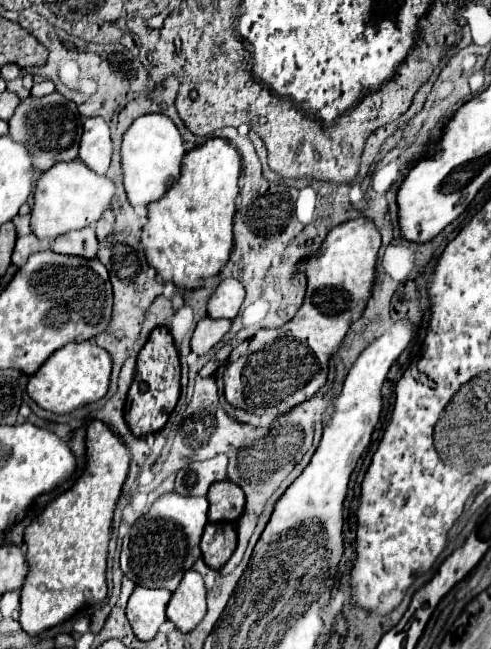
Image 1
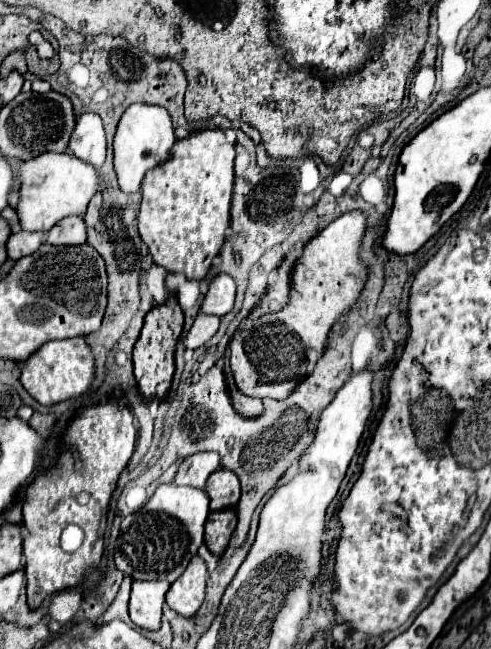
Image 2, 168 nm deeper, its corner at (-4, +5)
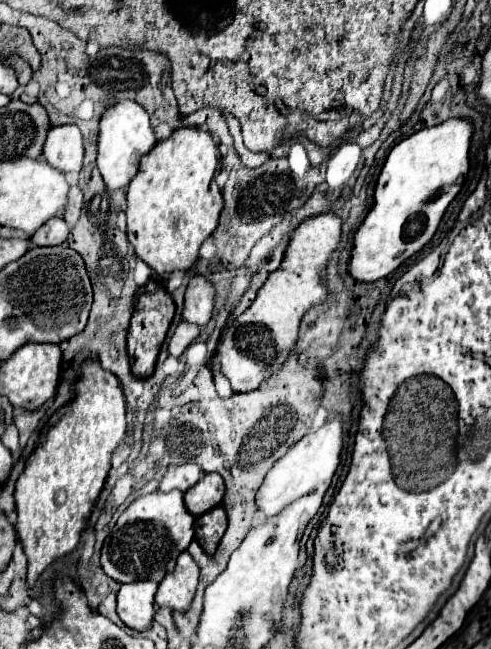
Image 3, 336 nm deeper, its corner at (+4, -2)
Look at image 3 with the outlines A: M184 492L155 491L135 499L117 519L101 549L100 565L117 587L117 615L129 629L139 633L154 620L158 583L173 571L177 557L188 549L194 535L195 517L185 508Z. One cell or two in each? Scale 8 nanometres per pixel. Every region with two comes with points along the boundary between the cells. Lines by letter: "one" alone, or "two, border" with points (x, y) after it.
A: two, border (157, 584), (152, 579), (143, 579), (118, 585)

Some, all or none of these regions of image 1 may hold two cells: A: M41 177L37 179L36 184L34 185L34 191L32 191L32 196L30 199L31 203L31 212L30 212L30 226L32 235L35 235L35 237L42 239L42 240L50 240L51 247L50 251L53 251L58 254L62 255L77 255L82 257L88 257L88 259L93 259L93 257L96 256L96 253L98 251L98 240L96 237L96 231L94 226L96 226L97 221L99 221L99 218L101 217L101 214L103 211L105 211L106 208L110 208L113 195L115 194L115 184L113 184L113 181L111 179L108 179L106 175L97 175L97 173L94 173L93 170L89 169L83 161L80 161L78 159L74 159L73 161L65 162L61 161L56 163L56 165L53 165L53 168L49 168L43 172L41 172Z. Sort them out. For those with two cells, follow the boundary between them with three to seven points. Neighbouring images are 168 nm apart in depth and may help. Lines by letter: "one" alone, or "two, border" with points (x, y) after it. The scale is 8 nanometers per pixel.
A: two, border (93, 226), (89, 225), (63, 232), (51, 242)

